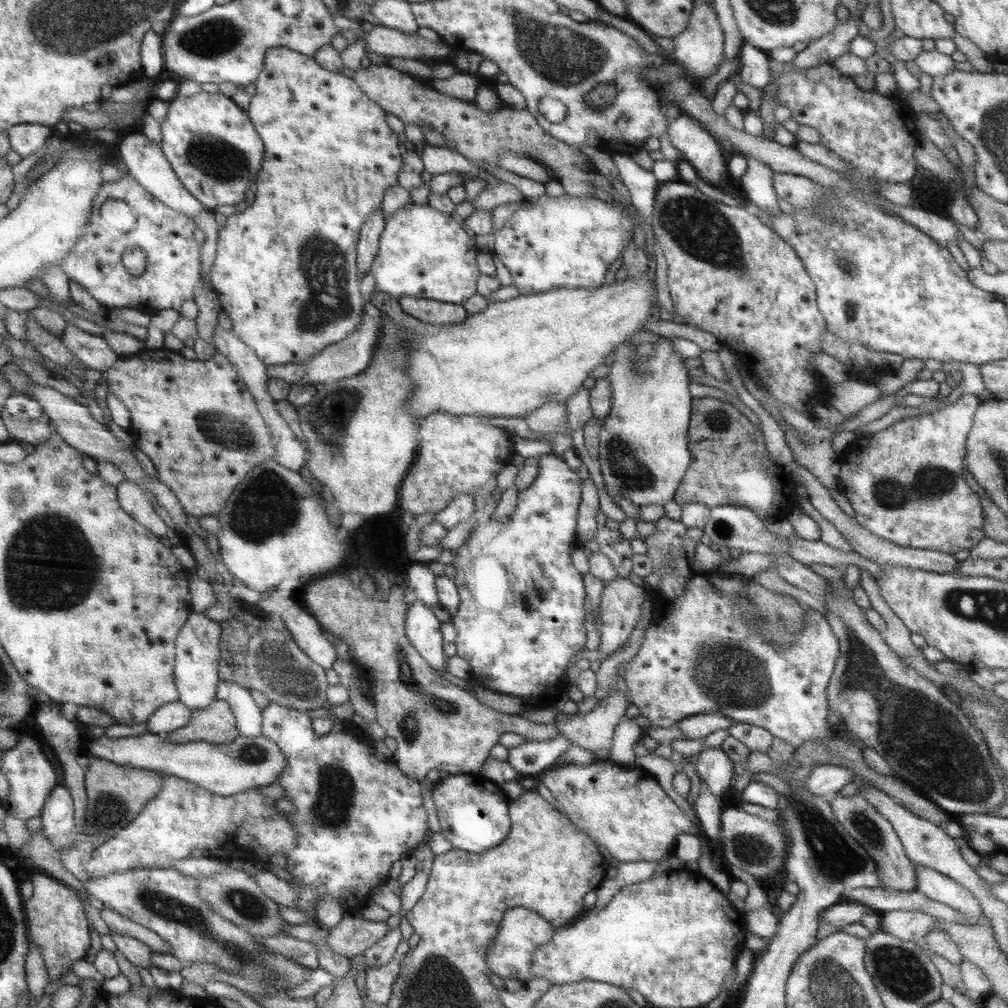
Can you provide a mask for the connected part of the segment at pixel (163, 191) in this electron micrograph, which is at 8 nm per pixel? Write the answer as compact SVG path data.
M128 130L118 142L120 158L132 175L148 192L158 198L166 206L181 212L190 218L198 216L206 208L196 199L180 182L166 155L162 152L160 144L149 142L148 137L141 132Z

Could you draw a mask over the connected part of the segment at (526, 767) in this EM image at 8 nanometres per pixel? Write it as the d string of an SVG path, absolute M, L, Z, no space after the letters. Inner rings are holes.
M560 732L554 738L548 738L542 741L524 741L518 746L508 749L508 764L517 770L520 774L533 775L542 773L544 770L556 765L558 757L561 756L566 749L572 745L569 740Z

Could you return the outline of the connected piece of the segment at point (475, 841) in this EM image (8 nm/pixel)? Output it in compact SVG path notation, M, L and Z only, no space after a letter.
M480 772L472 773L459 773L459 774L450 774L446 779L440 779L438 783L435 784L433 788L433 799L437 808L437 814L439 818L439 823L441 826L441 832L444 833L444 836L450 840L454 849L460 849L463 851L468 851L471 853L482 854L491 848L497 847L511 831L511 820L509 817L509 804L511 800L506 796L506 794L500 789L500 786L496 783L486 779Z

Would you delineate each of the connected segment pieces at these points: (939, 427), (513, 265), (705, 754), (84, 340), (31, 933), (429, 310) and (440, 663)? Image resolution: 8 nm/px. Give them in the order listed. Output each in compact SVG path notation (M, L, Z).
M962 394L950 406L905 418L876 434L857 437L851 446L856 451L857 458L848 462L852 483L846 486L844 492L855 510L855 519L867 532L893 544L953 555L973 548L986 537L981 497L964 480L967 437L981 402L974 394Z
M540 196L525 200L529 206L518 209L502 229L495 234L496 253L511 272L521 294L541 293L552 289L598 288L604 285L604 275L610 264L623 254L624 247L633 241L632 221L616 204L606 204L595 197Z
M704 748L696 762L696 772L712 794L721 796L731 788L734 765L721 748Z
M67 324L61 339L68 350L94 370L104 371L115 360L119 360L119 354L101 336L88 333L75 325Z
M41 871L30 878L33 886L32 896L23 902L29 942L36 944L38 952L49 972L49 982L72 971L70 966L85 960L91 947L90 926L82 900L68 890L63 882Z
M401 296L399 303L407 314L412 314L412 317L436 325L462 323L469 315L463 304L440 302L431 298Z
M414 600L406 611L405 631L412 646L426 659L438 673L447 671L444 637L441 621L429 606L421 600Z

